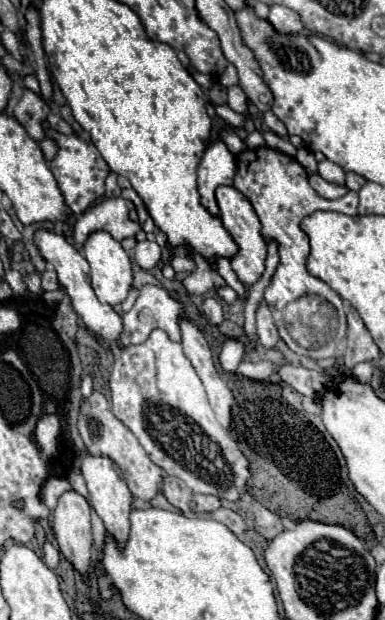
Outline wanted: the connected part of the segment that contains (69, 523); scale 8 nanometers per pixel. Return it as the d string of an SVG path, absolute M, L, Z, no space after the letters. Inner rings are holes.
M65 492L59 498L57 508L53 510L53 530L61 554L67 562L89 580L91 574L91 554L93 554L93 536L89 520L89 504L77 492Z

